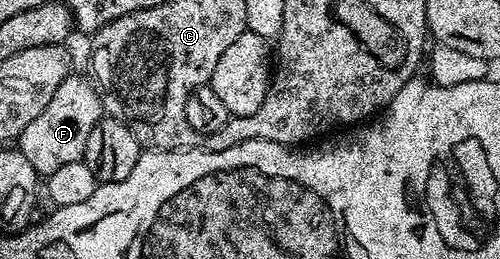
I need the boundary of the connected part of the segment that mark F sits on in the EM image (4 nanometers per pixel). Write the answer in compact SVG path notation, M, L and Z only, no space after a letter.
M69 75L54 91L54 99L46 103L45 109L36 119L27 124L18 138L18 148L22 155L30 159L30 164L40 175L58 171L66 163L84 160L86 139L102 116L102 98L97 86L87 76Z

